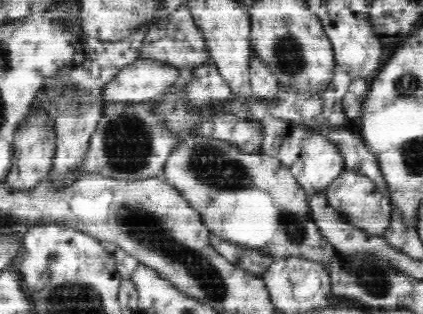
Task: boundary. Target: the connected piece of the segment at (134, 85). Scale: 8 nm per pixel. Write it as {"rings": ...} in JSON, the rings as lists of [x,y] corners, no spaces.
{"rings":[[[138,58],[135,63],[123,67],[105,87],[103,107],[109,103],[153,101],[170,91],[180,73],[179,68],[165,60]]]}

